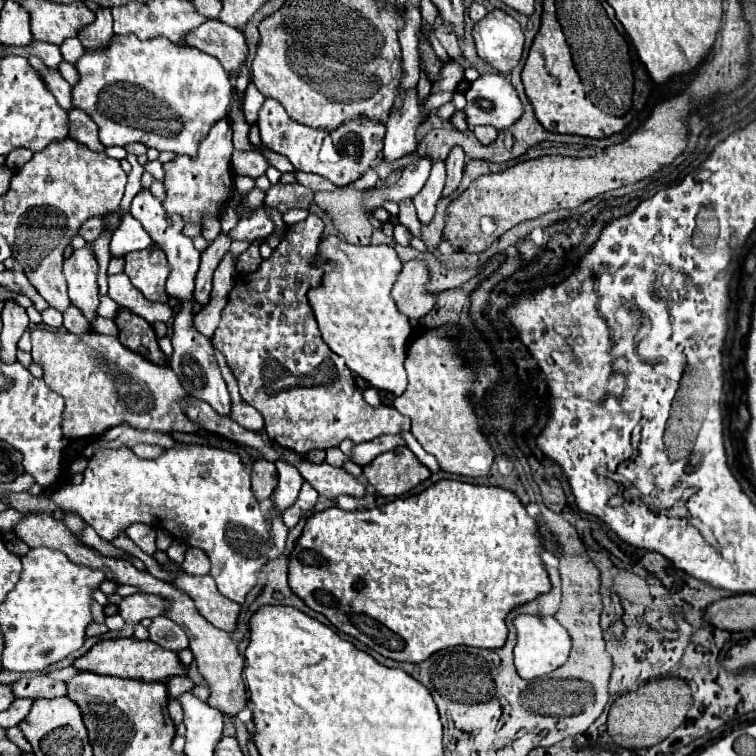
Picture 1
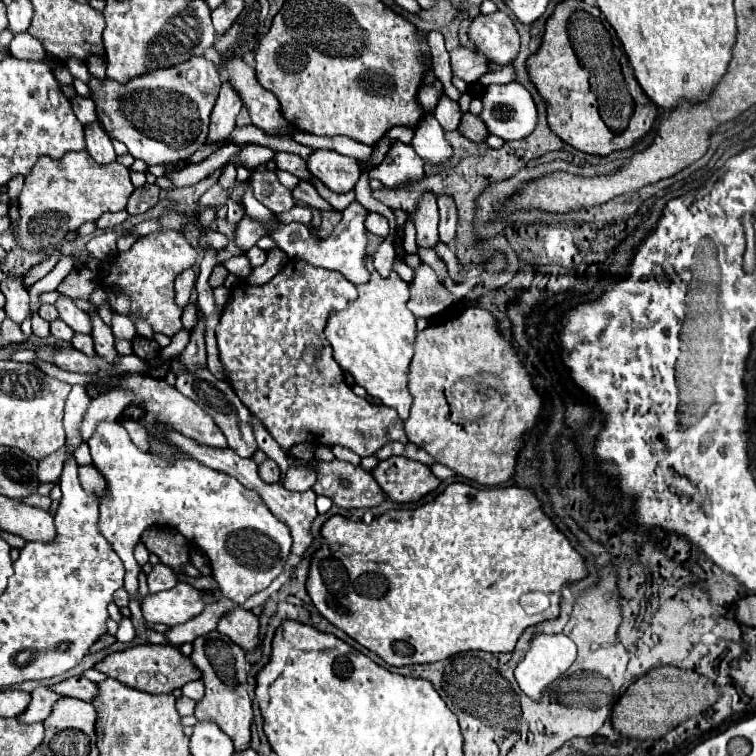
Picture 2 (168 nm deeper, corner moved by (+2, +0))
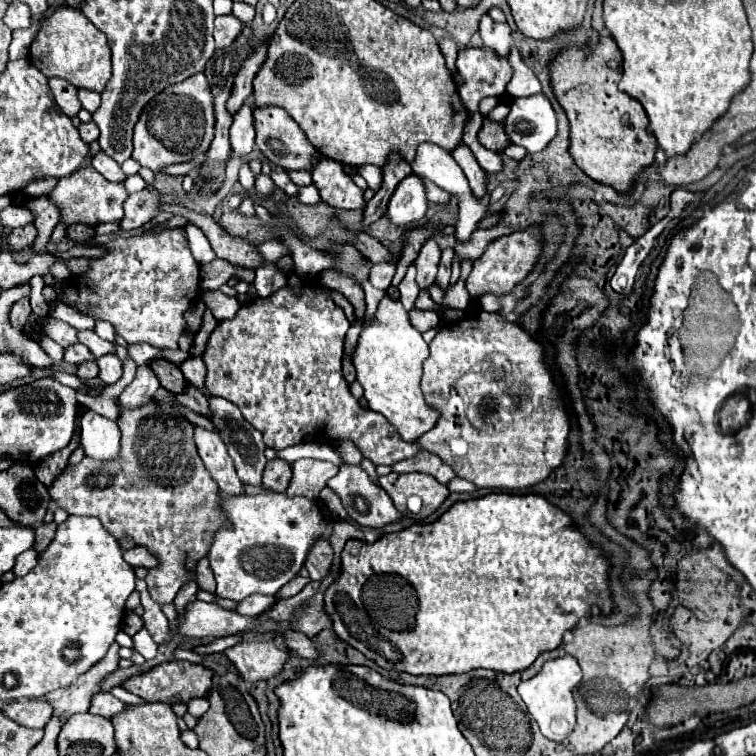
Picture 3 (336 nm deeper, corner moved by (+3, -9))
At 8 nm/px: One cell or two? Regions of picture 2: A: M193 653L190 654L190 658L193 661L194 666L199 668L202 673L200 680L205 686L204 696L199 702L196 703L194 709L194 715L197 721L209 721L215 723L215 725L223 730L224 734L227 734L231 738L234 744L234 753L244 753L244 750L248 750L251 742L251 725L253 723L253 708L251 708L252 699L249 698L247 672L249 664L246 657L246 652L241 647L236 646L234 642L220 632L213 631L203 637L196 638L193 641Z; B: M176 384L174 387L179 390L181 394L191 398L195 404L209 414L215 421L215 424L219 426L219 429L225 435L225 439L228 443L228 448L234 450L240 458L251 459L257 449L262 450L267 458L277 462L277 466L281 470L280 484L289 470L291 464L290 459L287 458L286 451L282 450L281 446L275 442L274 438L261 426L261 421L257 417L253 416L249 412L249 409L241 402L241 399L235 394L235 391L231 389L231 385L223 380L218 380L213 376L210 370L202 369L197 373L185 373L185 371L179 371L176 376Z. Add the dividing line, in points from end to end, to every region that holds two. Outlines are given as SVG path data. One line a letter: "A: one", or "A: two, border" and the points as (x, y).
A: one
B: two, border (250, 413), (248, 415), (257, 448)

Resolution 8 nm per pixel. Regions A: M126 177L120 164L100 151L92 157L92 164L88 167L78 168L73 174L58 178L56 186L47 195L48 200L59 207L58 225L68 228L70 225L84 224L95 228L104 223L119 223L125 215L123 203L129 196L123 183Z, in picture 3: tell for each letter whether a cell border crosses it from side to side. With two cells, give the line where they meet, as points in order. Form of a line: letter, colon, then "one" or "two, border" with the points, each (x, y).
A: two, border (91, 164), (95, 170), (108, 180), (122, 182)

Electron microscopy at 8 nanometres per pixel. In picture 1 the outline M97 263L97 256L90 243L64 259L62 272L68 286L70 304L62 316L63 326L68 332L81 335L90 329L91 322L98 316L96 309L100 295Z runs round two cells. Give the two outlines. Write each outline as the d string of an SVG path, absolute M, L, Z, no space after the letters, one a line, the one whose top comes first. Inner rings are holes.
M87 243L75 250L67 259L64 259L62 272L68 286L70 303L80 307L88 321L94 321L99 305L99 288L97 275L99 264L97 256Z
M73 303L66 307L62 316L63 326L65 326L68 332L81 335L82 332L90 329L91 322L83 315L80 307L75 306Z

